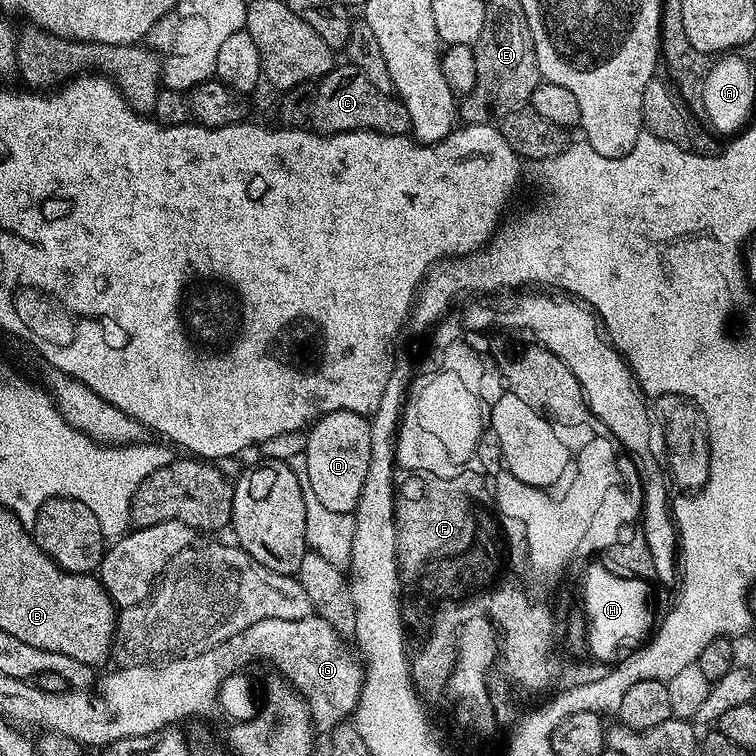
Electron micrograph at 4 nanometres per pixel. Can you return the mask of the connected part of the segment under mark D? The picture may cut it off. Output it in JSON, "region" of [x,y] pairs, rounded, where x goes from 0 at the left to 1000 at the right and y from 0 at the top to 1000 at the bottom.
{"region":[[[458,542],[433,545],[406,567],[405,575],[407,575],[407,583],[399,594],[402,620],[407,628],[405,644],[415,648],[415,659],[421,659],[421,664],[426,664],[426,669],[431,669],[434,675],[470,679],[479,653],[479,643],[484,638],[484,622],[489,622],[492,610],[488,552]]]}

